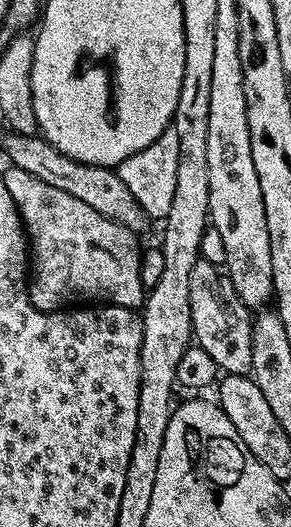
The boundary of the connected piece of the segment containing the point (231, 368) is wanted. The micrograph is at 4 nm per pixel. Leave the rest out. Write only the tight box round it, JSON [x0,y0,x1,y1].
[189,258,254,375]

